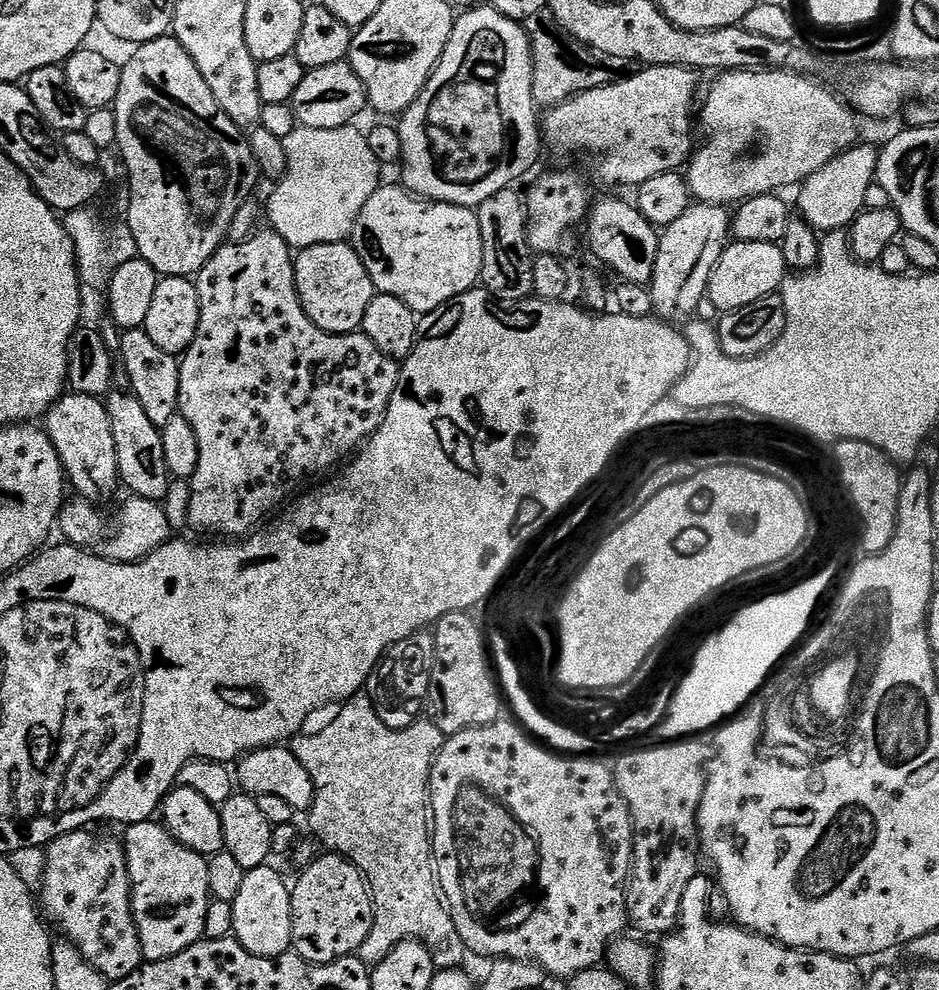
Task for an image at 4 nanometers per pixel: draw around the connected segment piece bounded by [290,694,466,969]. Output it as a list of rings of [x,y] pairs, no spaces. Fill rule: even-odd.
[[[367,694],[351,696],[349,700],[343,701],[339,705],[338,711],[340,713],[321,732],[310,733],[311,731],[309,731],[307,734],[293,736],[290,747],[294,758],[298,758],[298,762],[302,762],[302,766],[306,766],[306,774],[310,774],[310,778],[316,787],[312,807],[306,813],[306,819],[308,819],[309,826],[312,827],[313,834],[328,847],[325,849],[329,853],[342,856],[345,860],[350,861],[368,881],[368,887],[372,893],[372,929],[366,938],[366,942],[362,942],[358,955],[365,964],[375,966],[380,964],[382,958],[386,958],[386,954],[390,954],[390,950],[394,950],[394,946],[398,946],[402,941],[418,940],[430,950],[437,969],[459,969],[464,964],[462,962],[464,956],[466,957],[466,949],[458,930],[454,926],[454,918],[442,899],[440,885],[436,878],[436,866],[432,859],[432,829],[430,827],[430,801],[428,799],[428,783],[432,773],[432,763],[436,761],[436,756],[442,750],[446,739],[445,734],[442,730],[438,730],[438,726],[434,726],[431,720],[427,718],[421,718],[416,723],[411,724],[410,727],[402,730],[390,730],[390,726],[386,726],[386,722],[382,722],[382,718],[378,718],[378,710],[374,710],[374,702]]]

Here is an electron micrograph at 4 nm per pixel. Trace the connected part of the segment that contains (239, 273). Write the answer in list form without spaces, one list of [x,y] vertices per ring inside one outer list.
[[[257,231],[248,241],[241,244],[225,243],[224,247],[219,248],[210,258],[210,262],[206,262],[206,266],[202,266],[202,270],[196,273],[194,283],[198,290],[200,307],[198,334],[194,334],[194,342],[182,353],[180,360],[178,409],[179,415],[184,416],[190,426],[194,426],[194,434],[198,434],[198,470],[190,481],[192,497],[188,500],[188,520],[204,532],[213,532],[216,535],[213,537],[216,538],[244,538],[257,531],[265,523],[264,516],[271,517],[291,492],[299,493],[303,480],[308,480],[327,468],[335,469],[339,460],[347,461],[376,433],[390,406],[390,398],[394,398],[394,390],[400,377],[400,364],[392,357],[382,354],[378,346],[374,346],[374,342],[370,342],[370,338],[366,338],[359,331],[350,332],[346,336],[335,336],[310,322],[298,298],[293,249],[274,231]]]

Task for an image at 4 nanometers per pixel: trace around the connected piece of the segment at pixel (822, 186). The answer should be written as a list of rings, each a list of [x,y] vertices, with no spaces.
[[[863,142],[839,152],[830,163],[822,166],[822,170],[810,174],[810,178],[799,185],[800,197],[795,204],[799,216],[820,234],[847,229],[869,203],[868,191],[876,184],[879,157],[880,153],[875,147],[872,149]]]

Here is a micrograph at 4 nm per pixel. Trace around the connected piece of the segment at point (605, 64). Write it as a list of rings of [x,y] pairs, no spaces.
[[[547,10],[523,21],[532,47],[532,93],[537,105],[555,106],[586,90],[601,88],[614,80],[634,78],[642,67],[638,60],[609,58],[593,48],[578,42]]]

